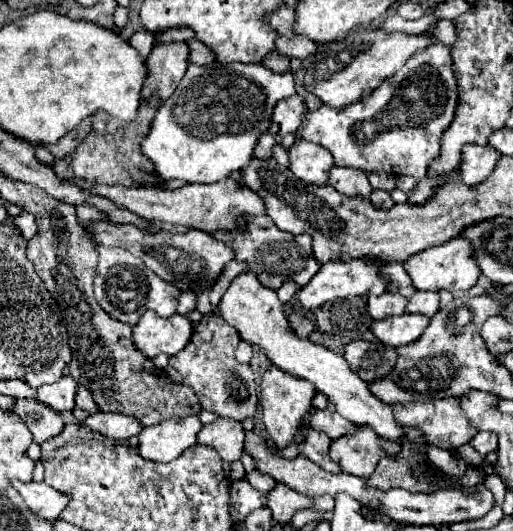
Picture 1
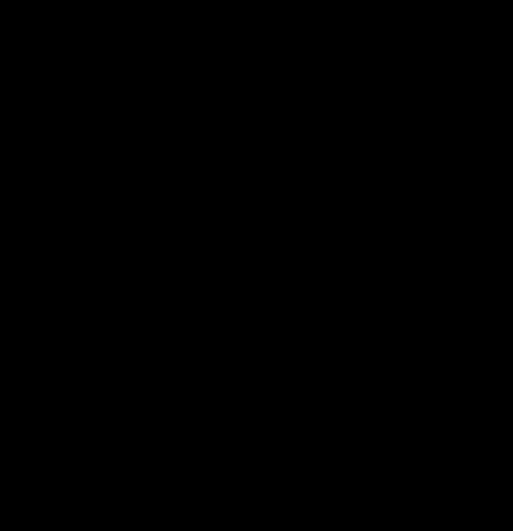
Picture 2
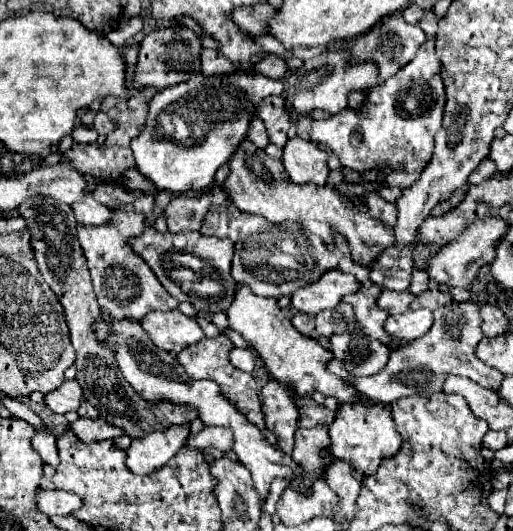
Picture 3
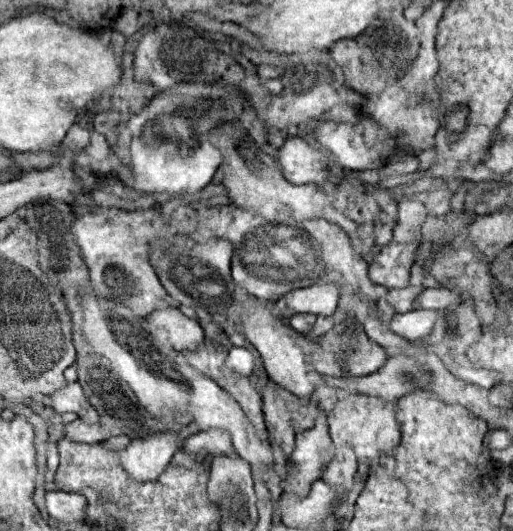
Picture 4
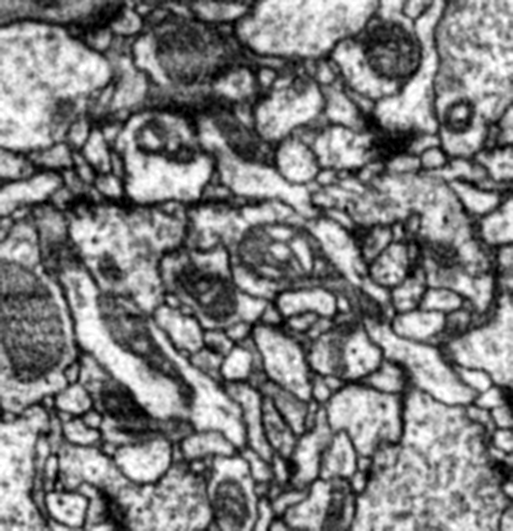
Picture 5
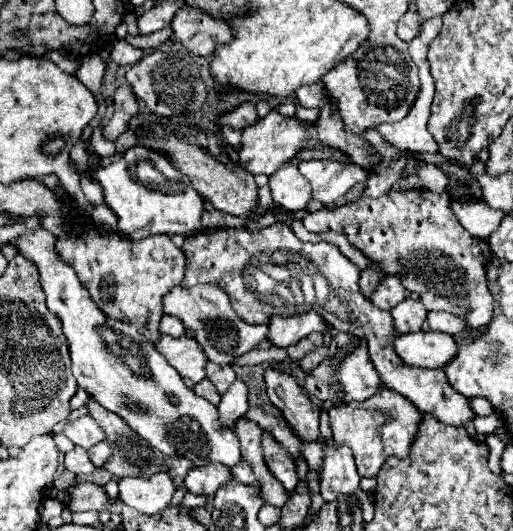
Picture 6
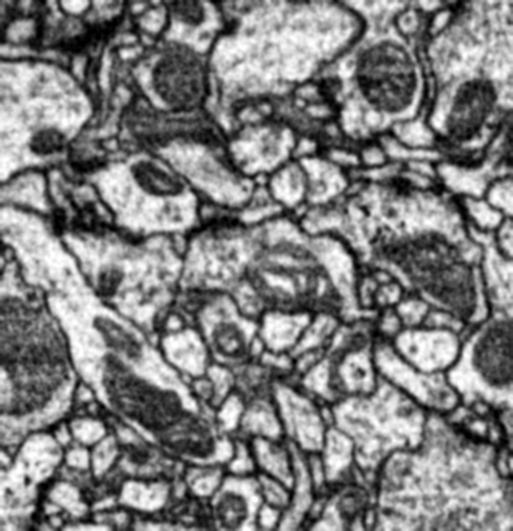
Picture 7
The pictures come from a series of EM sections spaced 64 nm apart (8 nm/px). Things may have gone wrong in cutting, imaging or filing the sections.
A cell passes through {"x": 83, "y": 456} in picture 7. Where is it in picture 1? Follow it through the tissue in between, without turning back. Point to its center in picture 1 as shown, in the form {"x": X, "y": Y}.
{"x": 115, "y": 427}

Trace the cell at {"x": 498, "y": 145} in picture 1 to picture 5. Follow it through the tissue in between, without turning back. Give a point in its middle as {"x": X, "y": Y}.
{"x": 503, "y": 164}

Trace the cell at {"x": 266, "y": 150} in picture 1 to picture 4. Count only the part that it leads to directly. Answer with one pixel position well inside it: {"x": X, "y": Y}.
{"x": 251, "y": 122}

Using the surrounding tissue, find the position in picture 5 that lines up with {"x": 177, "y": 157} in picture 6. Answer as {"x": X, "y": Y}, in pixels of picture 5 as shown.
{"x": 180, "y": 128}

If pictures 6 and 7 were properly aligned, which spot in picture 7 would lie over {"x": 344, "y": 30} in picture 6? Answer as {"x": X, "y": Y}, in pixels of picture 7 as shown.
{"x": 346, "y": 27}

